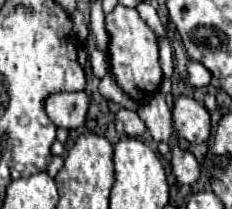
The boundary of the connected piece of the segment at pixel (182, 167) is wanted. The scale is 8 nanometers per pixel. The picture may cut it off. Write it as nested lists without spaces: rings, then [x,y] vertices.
[[[180,146],[172,148],[172,172],[180,184],[192,184],[200,176],[200,164],[196,156],[188,150],[182,150]]]

